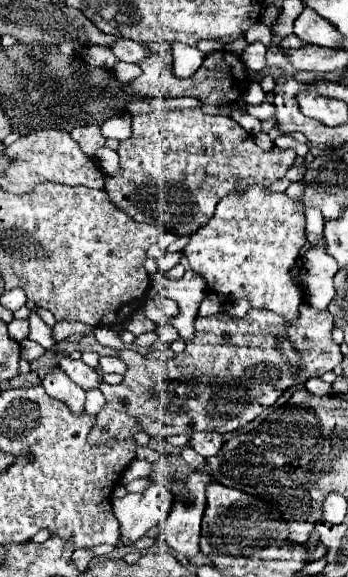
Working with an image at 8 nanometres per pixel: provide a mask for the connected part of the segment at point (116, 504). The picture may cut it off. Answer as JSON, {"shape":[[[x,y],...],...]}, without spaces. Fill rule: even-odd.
{"shape":[[[172,478],[152,480],[144,492],[112,500],[114,516],[120,522],[122,544],[136,542],[148,532],[148,528],[164,522],[170,502],[174,500],[174,486],[170,482]]]}

